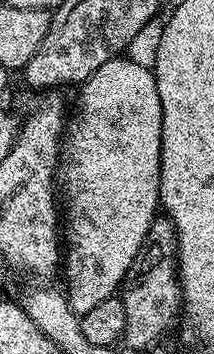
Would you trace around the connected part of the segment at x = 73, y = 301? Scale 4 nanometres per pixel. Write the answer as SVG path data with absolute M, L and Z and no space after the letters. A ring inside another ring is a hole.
M120 57L105 61L97 73L90 75L78 88L79 100L75 103L75 112L70 112L69 122L65 127L65 134L59 149L59 169L57 172L57 187L61 192L61 235L65 240L65 254L61 259L61 272L67 278L65 294L67 303L73 308L76 315L82 317L89 313L89 309L94 309L101 305L101 301L112 298L120 290L121 284L129 265L133 265L133 257L141 249L141 241L145 241L145 233L149 233L149 225L157 217L160 210L159 202L159 170L161 169L161 97L157 93L157 81L155 72L150 66L138 63L135 59Z

